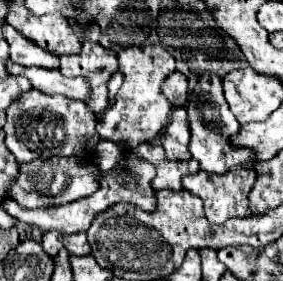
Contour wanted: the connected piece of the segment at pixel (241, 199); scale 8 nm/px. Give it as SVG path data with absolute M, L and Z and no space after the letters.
M254 170L228 172L214 176L210 172L196 172L182 180L184 188L202 198L204 212L210 224L224 224L230 218L248 216L248 192L254 184Z

